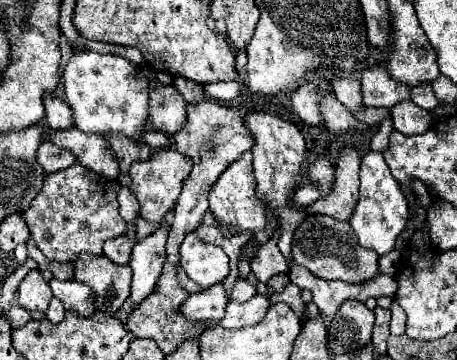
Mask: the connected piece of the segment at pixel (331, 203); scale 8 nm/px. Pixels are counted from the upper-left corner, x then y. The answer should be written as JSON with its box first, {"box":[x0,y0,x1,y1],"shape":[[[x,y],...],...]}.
{"box":[304,146,360,222],"shape":[[[352,146],[344,148],[336,162],[336,180],[332,192],[326,198],[314,202],[312,206],[304,207],[304,211],[326,214],[342,222],[348,220],[358,202],[358,168],[360,168],[358,152]]]}

